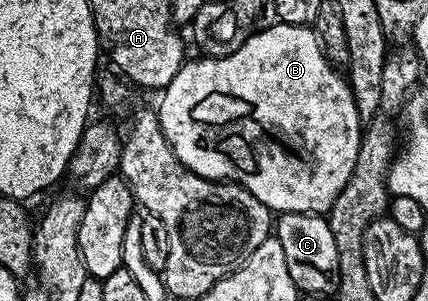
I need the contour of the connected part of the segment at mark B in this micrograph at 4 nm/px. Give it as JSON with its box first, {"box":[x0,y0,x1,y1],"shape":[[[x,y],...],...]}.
{"box":[157,21,361,215],"shape":[[[276,21],[274,25],[265,28],[264,31],[256,31],[254,35],[250,35],[231,55],[199,57],[196,63],[184,62],[177,77],[173,77],[173,81],[162,92],[163,100],[160,101],[159,107],[157,106],[159,124],[175,156],[194,175],[200,175],[206,179],[237,183],[249,193],[253,193],[253,197],[257,197],[257,201],[264,203],[268,211],[272,213],[286,213],[288,211],[296,211],[306,215],[327,213],[330,212],[333,201],[337,201],[341,189],[345,189],[349,177],[353,177],[361,138],[361,120],[357,113],[357,105],[353,101],[351,86],[340,72],[338,75],[335,71],[338,70],[327,60],[327,55],[323,52],[322,45],[319,44],[319,38],[315,36],[314,30],[310,26],[294,27],[288,23]]]}

